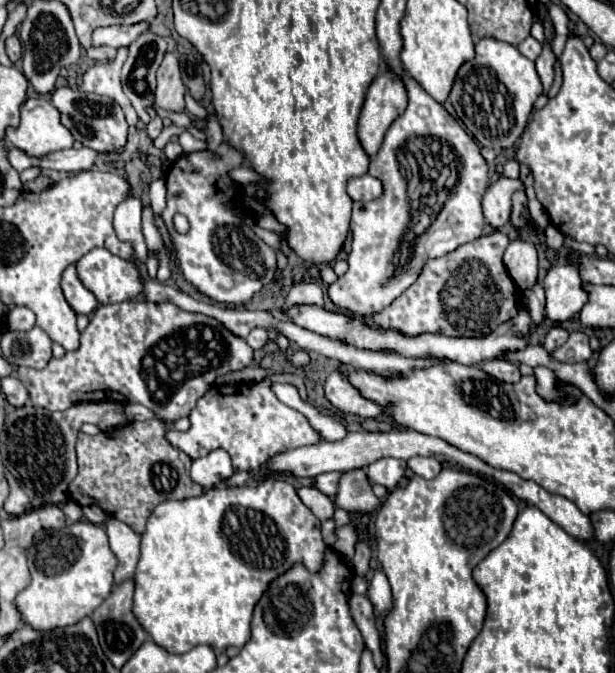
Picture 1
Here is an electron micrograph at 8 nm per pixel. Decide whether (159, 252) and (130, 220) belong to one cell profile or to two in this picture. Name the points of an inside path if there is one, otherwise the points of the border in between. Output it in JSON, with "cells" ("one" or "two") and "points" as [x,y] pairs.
{"cells":"two","points":[[143,207],[141,231],[145,243],[147,244],[148,254]]}

